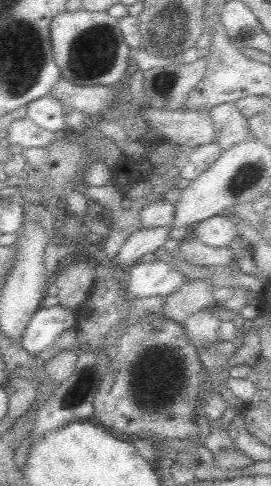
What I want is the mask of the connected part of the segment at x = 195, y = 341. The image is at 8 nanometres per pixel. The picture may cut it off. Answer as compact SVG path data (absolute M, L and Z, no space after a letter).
M212 307L186 318L183 327L191 343L199 349L214 345L220 322L217 318L216 308Z

